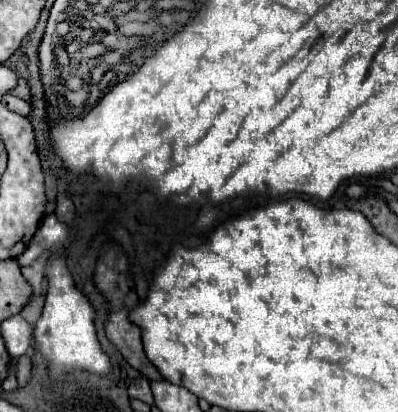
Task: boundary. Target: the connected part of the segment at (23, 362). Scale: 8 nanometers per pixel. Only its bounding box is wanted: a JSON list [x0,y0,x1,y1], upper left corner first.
[16,356,32,386]

